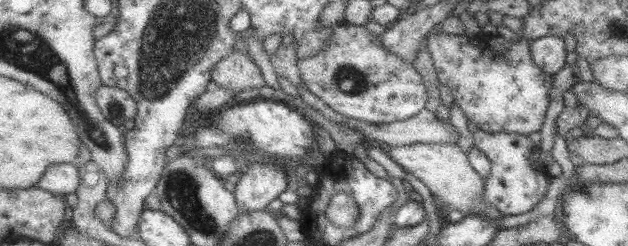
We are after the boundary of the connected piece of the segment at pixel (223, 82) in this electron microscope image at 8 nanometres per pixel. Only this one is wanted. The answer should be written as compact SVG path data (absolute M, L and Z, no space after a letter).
M244 50L235 51L227 59L221 60L211 73L212 80L220 88L236 93L266 86L262 70L249 55L244 55Z

